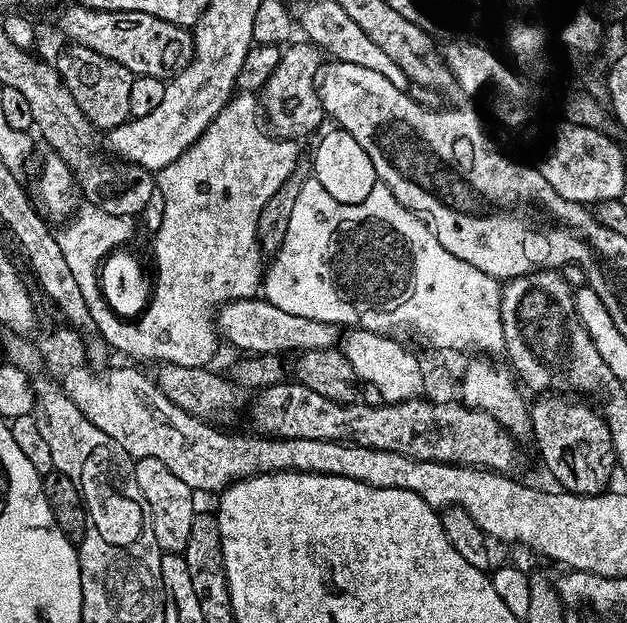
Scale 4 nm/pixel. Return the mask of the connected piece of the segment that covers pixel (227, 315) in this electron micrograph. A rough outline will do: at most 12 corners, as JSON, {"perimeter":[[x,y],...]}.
{"perimeter":[[263,299],[227,301],[214,320],[252,355],[330,348],[339,325]]}

